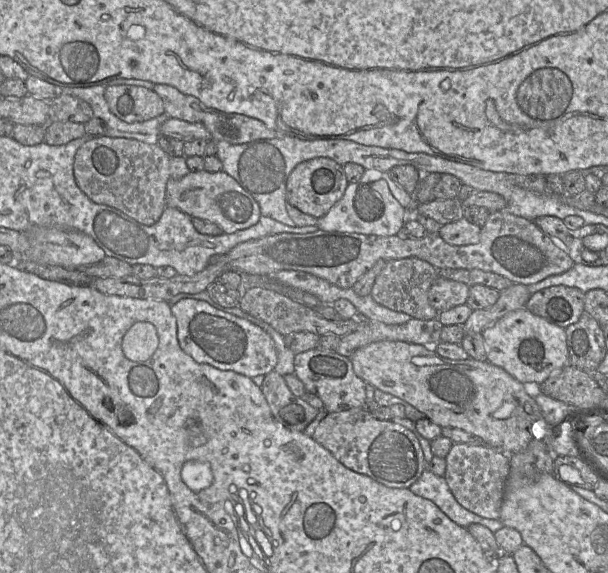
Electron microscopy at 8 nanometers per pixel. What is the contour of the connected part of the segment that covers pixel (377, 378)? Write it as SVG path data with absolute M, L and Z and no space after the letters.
M378 341L357 349L350 360L354 373L365 383L406 401L440 427L462 429L479 437L486 445L506 454L524 450L534 440L547 440L550 426L545 422L531 389L504 369L472 358L451 360L420 344Z

